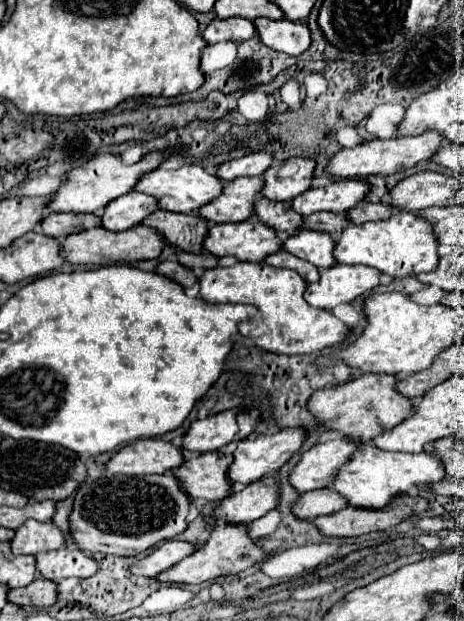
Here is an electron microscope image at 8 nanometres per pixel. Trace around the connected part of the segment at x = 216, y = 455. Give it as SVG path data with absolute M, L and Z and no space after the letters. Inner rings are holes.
M205 452L199 458L185 460L173 474L181 480L183 490L191 498L205 498L211 502L221 502L233 492L233 486L227 470L233 462L231 454L223 452Z

